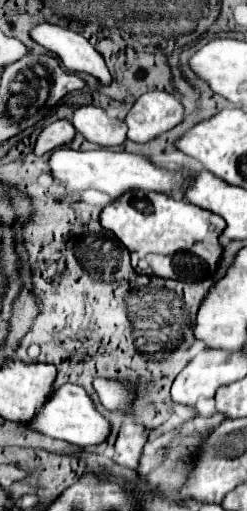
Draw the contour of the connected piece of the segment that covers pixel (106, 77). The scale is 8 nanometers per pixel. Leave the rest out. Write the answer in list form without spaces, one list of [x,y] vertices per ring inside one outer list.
[[[37,24],[31,30],[31,38],[57,54],[67,70],[85,72],[97,78],[103,86],[111,84],[111,74],[105,66],[103,56],[77,32],[53,24]]]

